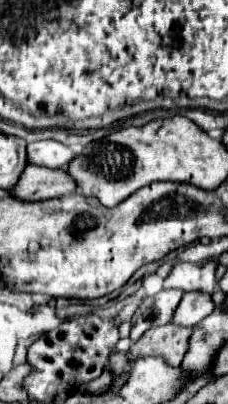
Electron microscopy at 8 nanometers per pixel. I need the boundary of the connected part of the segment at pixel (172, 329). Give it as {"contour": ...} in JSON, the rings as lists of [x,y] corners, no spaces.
{"contour":[[[175,324],[149,328],[137,344],[129,348],[127,356],[131,356],[131,360],[135,360],[135,356],[163,356],[169,366],[177,366],[187,352],[189,334],[191,328],[181,328]]]}

